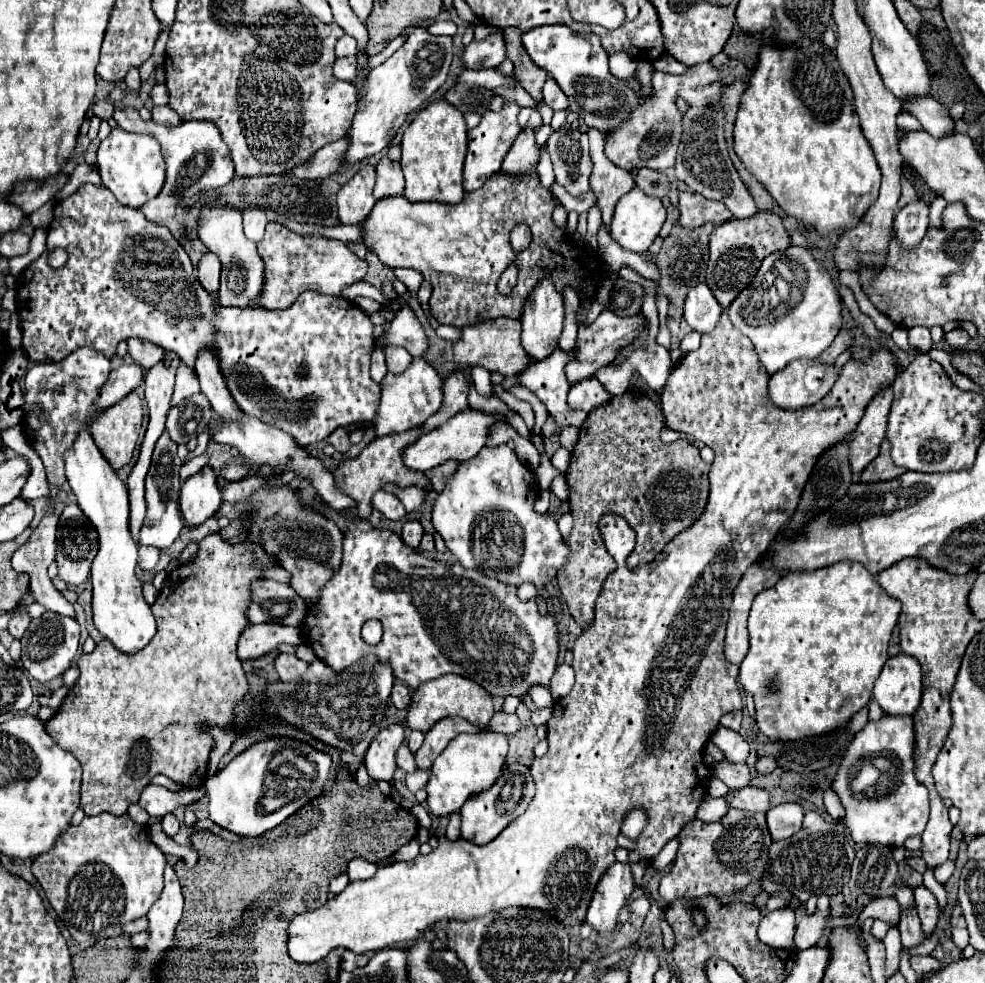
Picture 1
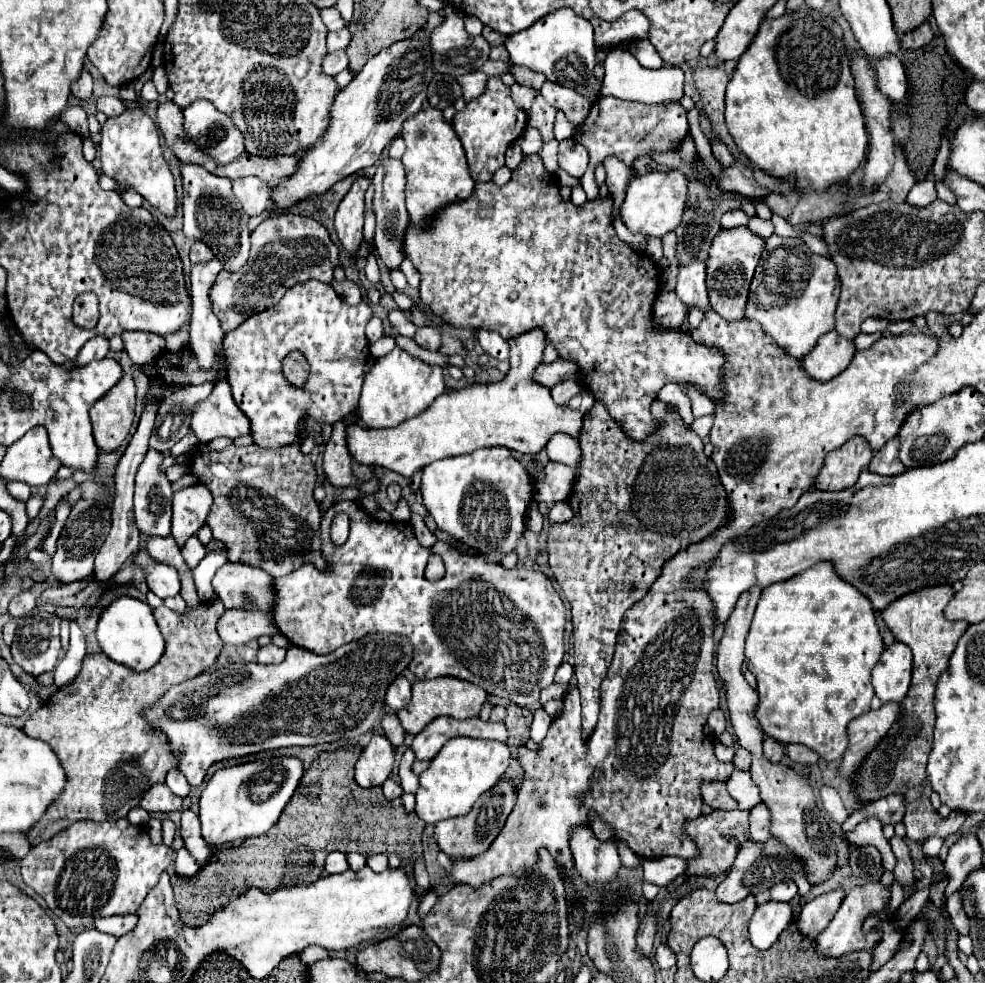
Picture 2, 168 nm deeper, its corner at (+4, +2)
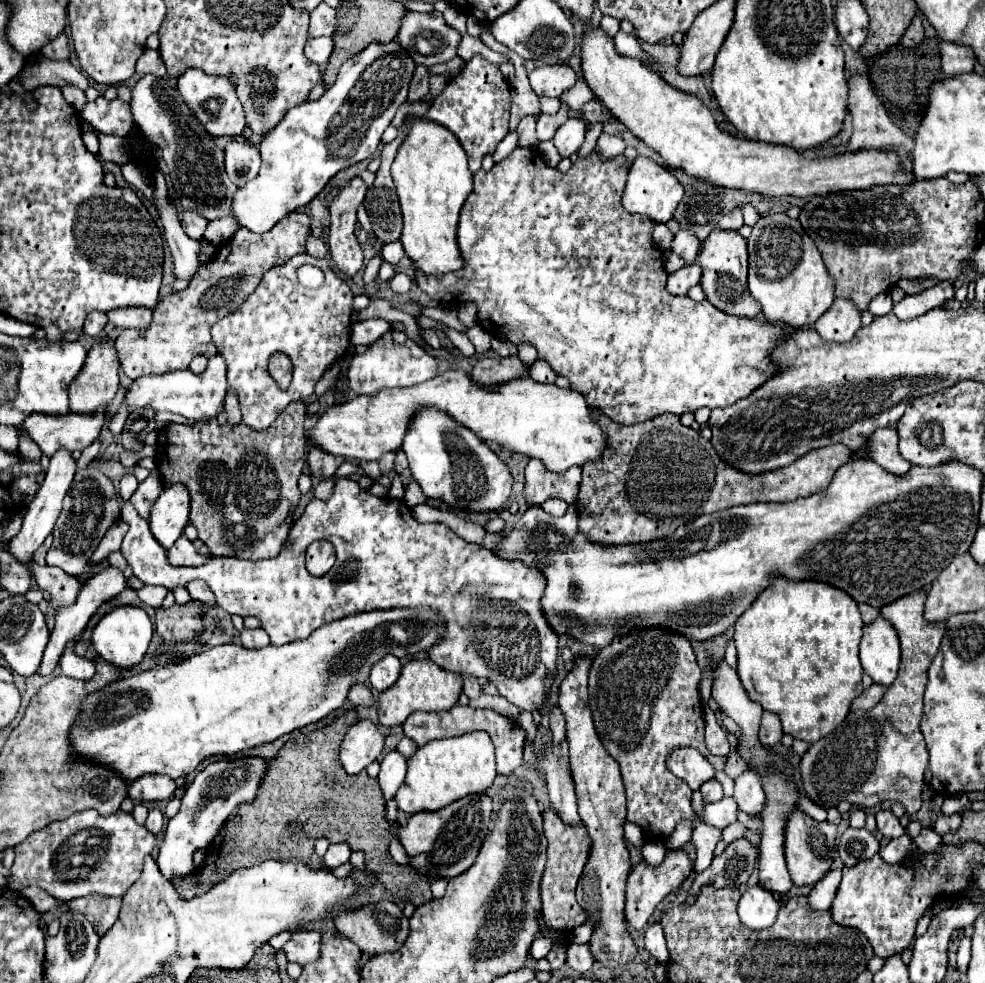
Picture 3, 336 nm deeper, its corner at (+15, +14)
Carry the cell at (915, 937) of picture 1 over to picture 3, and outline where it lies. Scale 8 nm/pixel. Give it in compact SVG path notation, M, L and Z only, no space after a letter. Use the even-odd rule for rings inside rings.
M880 810L876 814L876 822L878 822L878 830L884 834L884 838L898 838L898 836L906 834L906 830L902 828L900 820L892 814L892 810Z

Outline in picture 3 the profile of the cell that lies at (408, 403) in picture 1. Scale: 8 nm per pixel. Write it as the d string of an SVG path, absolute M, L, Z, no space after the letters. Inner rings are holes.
M398 330L386 332L378 342L370 344L364 354L356 354L348 368L348 384L356 394L376 394L382 388L412 386L432 380L438 374L438 362L414 340Z

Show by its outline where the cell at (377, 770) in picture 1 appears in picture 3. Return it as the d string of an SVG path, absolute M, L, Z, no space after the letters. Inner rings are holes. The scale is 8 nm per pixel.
M370 720L356 722L344 736L340 746L340 764L348 774L362 772L374 762L384 748L384 736Z

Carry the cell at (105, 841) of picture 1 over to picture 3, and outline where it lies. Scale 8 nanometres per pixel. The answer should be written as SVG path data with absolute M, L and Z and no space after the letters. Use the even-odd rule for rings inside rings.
M96 810L76 812L66 820L34 832L14 848L16 858L10 868L8 886L12 890L40 886L58 900L72 900L90 892L124 896L136 878L140 878L144 856L148 856L154 846L156 836L150 834L146 826L136 824L132 814L122 810L110 816L102 816Z

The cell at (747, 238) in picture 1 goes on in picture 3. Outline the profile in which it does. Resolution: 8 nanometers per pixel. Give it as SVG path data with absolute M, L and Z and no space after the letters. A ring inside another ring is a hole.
M714 228L710 236L702 242L698 262L702 266L702 288L706 292L708 302L712 302L718 310L734 316L754 318L760 314L760 304L752 300L748 292L748 252L746 240L738 232L724 232Z

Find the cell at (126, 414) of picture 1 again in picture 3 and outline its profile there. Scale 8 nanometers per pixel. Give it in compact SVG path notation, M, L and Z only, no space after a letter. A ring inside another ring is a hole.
M112 342L92 344L80 376L70 382L70 410L88 414L98 406L108 406L118 392L120 362Z

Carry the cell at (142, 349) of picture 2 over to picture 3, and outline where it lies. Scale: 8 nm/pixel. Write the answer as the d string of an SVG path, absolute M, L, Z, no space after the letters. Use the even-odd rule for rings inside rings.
M116 308L108 312L108 320L118 328L146 328L152 322L150 308Z

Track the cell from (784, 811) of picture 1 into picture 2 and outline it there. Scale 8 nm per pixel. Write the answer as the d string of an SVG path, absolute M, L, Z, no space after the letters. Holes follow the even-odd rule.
M757 804L757 806L751 810L749 824L751 824L749 838L751 838L753 842L769 840L769 836L771 836L771 812L765 808L765 804Z

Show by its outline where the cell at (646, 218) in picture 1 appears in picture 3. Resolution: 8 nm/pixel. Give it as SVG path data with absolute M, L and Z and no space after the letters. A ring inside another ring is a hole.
M638 156L634 160L634 166L630 168L630 174L628 174L628 184L626 184L624 196L622 196L622 206L628 212L642 214L642 216L648 216L656 222L666 224L674 216L676 206L682 200L682 196L684 196L684 186L676 180L676 176L670 170L666 170L664 166L660 166L652 158Z

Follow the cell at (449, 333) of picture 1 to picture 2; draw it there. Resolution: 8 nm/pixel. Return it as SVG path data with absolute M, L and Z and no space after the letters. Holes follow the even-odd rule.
M477 328L475 330L475 340L493 358L497 358L497 360L509 360L509 344L497 332L491 332L491 330L485 330L485 328Z

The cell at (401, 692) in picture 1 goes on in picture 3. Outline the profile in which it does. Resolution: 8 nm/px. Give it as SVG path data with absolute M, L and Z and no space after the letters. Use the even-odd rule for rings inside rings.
M384 656L384 660L380 660L380 664L372 666L370 672L370 684L372 688L376 688L378 692L388 690L400 676L400 660L396 656Z

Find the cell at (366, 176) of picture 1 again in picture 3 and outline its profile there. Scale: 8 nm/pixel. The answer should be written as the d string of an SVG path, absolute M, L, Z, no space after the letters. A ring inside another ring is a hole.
M360 176L348 182L340 194L330 204L330 228L328 228L328 248L334 264L340 272L354 276L362 268L362 248L356 240L356 208L362 204L368 186Z

